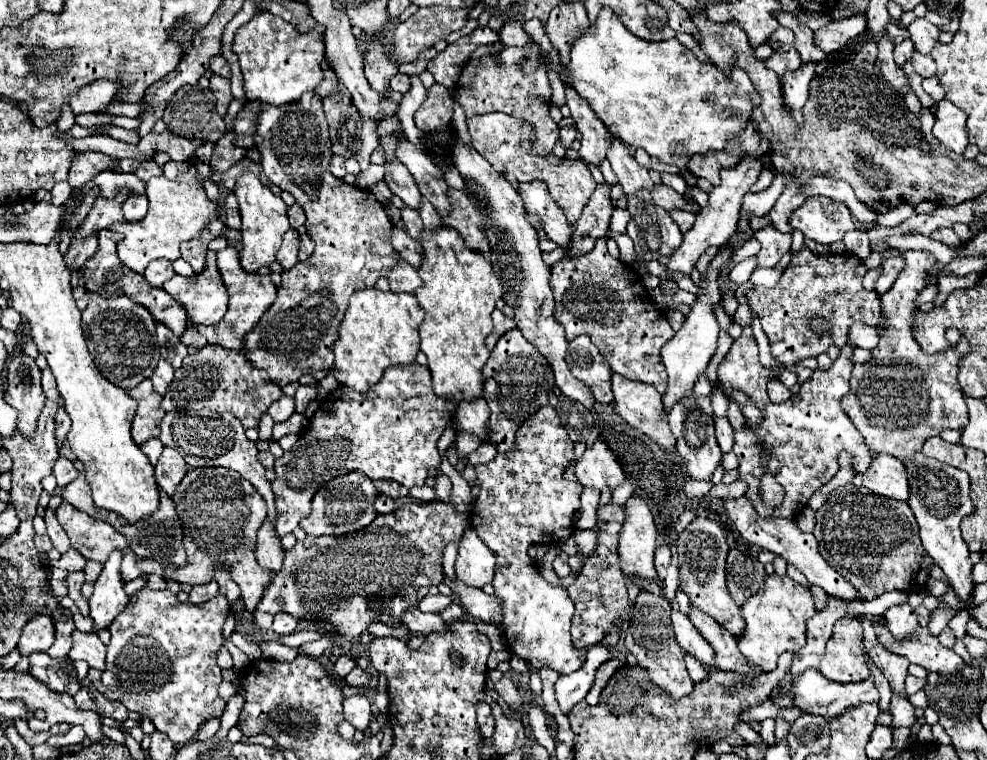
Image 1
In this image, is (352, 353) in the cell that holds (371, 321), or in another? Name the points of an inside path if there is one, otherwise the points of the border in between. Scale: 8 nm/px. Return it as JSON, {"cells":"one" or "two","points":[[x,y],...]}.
{"cells":"one","points":[[357,335]]}

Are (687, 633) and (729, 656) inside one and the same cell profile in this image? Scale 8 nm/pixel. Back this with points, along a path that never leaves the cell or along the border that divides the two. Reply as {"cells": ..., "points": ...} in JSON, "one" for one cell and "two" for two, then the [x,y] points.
{"cells":"two","points":[[688,614],[694,627],[698,629],[700,635],[712,646],[715,655],[715,666]]}

